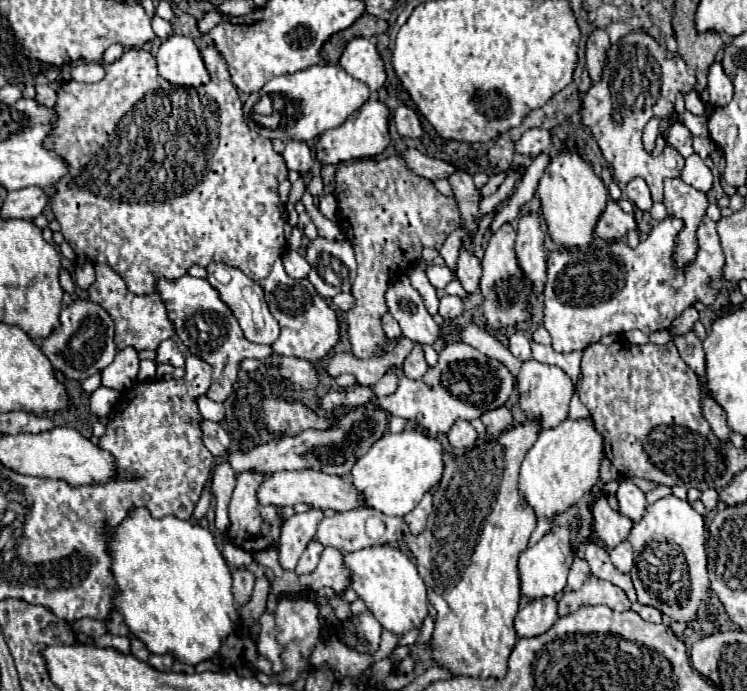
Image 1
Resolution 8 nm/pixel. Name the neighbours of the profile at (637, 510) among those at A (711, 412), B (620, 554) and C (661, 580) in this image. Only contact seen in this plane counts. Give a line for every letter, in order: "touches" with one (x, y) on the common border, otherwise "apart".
A: apart
B: apart
C: touches (642, 516)

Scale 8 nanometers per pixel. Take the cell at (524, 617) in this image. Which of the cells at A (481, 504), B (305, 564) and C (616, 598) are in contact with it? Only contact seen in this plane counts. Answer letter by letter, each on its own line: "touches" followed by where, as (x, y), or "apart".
A: touches (513, 623)
B: apart
C: touches (557, 610)

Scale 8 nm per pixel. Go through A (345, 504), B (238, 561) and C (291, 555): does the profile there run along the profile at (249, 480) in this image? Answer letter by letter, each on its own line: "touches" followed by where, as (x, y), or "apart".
A: touches (258, 490)
B: touches (239, 547)
C: touches (280, 534)

